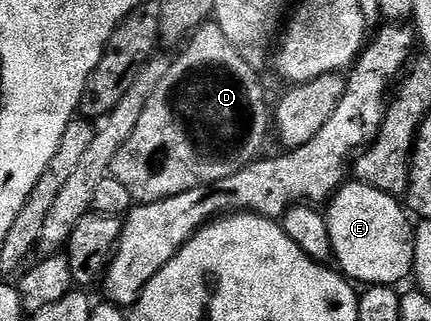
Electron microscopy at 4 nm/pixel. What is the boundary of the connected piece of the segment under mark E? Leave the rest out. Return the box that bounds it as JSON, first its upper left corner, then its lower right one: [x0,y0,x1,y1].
[324,180,415,287]

